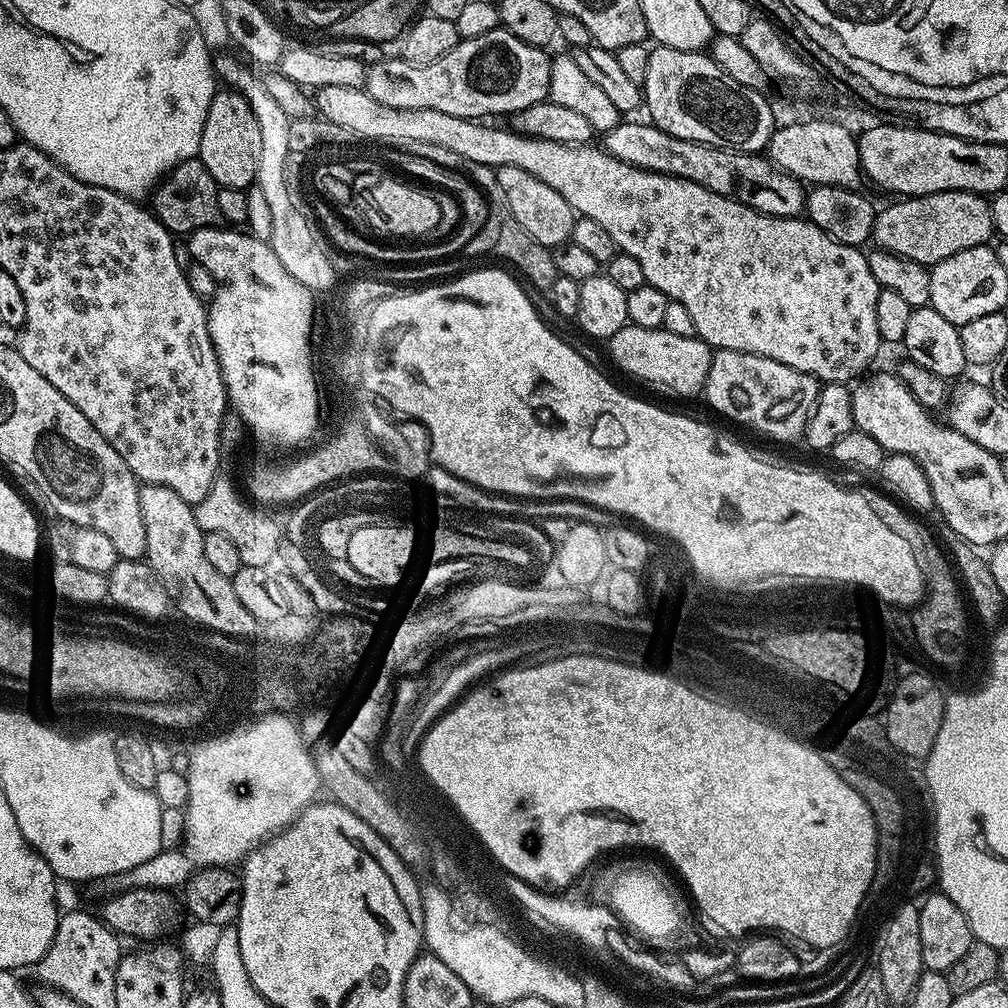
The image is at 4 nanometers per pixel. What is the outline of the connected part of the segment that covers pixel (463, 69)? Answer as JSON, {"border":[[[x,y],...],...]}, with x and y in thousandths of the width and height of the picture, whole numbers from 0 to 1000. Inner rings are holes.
{"border":[[[497,26],[477,36],[457,39],[446,54],[430,63],[407,63],[392,58],[368,64],[361,87],[375,101],[395,108],[439,109],[441,113],[450,113],[450,117],[471,120],[499,111],[516,113],[544,95],[544,54],[539,48],[517,46],[515,38]],[[491,44],[508,49],[488,52]]]}

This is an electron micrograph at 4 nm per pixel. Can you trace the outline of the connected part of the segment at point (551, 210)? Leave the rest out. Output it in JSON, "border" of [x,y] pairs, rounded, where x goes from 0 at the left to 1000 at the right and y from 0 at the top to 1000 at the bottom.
{"border":[[[498,165],[491,168],[492,183],[496,186],[496,190],[500,193],[500,198],[504,201],[504,210],[510,217],[516,221],[516,226],[525,234],[525,239],[532,239],[538,244],[551,248],[558,242],[563,242],[567,237],[567,225],[571,219],[572,211],[562,200],[562,196],[558,196],[558,192],[554,192],[554,188],[550,188],[542,183],[540,179],[535,179],[530,173],[524,173],[522,169],[514,169],[514,165]]]}

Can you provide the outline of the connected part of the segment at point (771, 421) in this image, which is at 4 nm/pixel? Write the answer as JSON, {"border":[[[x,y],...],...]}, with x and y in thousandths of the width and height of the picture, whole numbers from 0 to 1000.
{"border":[[[715,345],[707,352],[696,393],[708,408],[734,421],[743,421],[770,437],[786,437],[797,434],[814,384],[814,378],[804,371],[768,359],[768,355]]]}

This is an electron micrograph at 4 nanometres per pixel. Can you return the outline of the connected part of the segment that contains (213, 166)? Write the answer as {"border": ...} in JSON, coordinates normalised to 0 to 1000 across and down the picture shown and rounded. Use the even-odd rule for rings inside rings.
{"border":[[[236,89],[215,90],[214,96],[208,101],[208,109],[204,113],[204,125],[200,129],[200,141],[198,142],[196,157],[202,162],[202,168],[211,175],[218,187],[245,188],[253,180],[259,149],[260,129],[248,101],[244,101],[244,97]]]}

